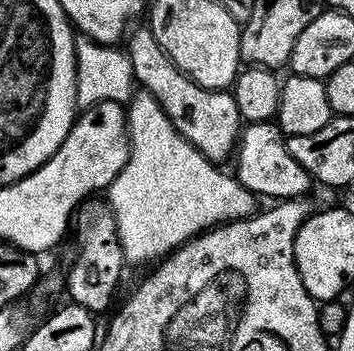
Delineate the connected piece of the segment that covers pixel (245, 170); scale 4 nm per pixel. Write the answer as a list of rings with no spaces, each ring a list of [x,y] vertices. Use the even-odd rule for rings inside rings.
[[[262,120],[259,124],[247,123],[241,129],[240,139],[236,145],[236,160],[238,156],[238,172],[236,179],[254,193],[255,197],[274,196],[275,201],[297,200],[305,197],[312,187],[308,170],[288,154],[284,133],[277,123]]]

